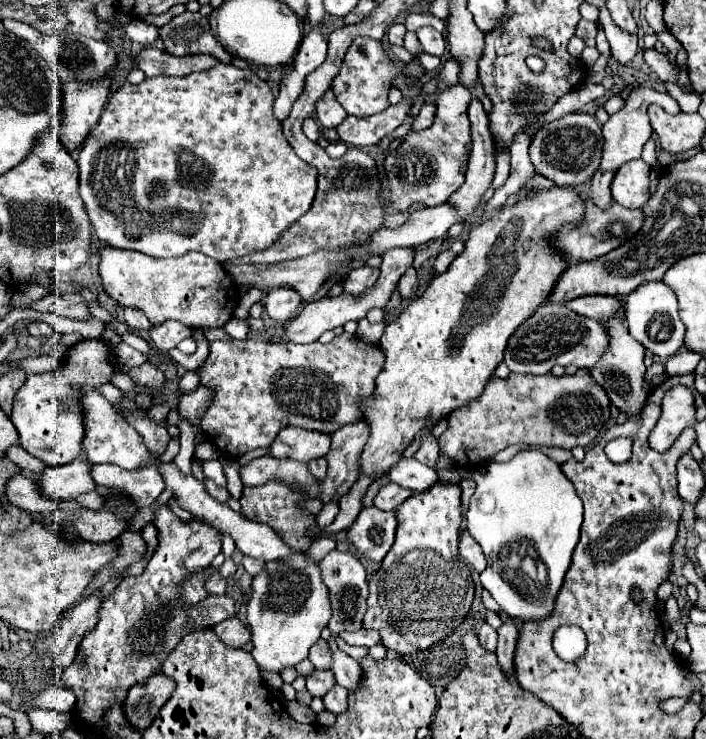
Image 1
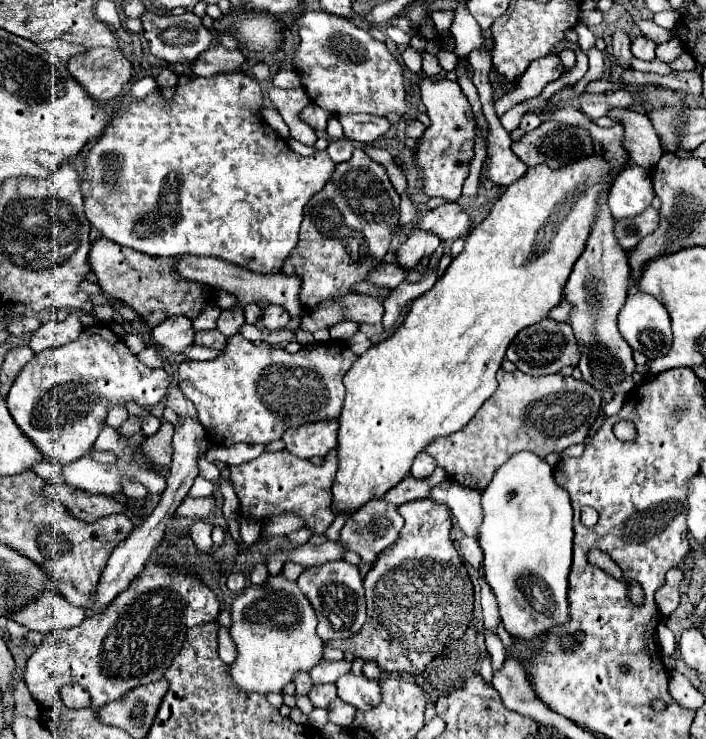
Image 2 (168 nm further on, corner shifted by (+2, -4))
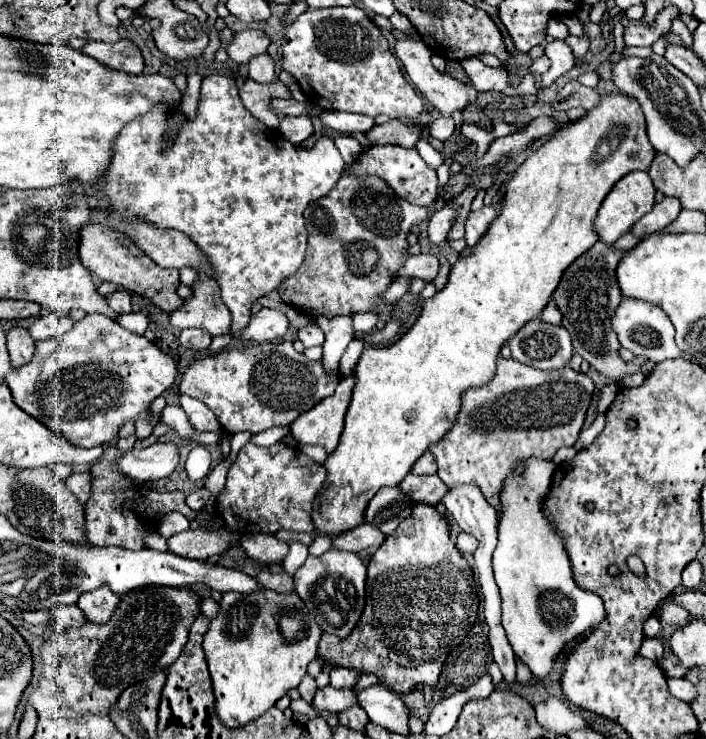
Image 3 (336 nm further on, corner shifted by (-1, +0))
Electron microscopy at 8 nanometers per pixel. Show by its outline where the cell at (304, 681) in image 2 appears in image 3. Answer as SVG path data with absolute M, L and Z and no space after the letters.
M304 676L302 678L302 682L300 682L300 686L298 686L298 692L300 692L300 696L306 700L306 702L312 702L312 698L314 698L314 694L316 694L316 682L314 682L314 678L312 676Z

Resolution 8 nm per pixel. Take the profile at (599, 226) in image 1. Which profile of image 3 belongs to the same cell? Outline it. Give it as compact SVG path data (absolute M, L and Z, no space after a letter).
M664 198L662 202L656 202L654 208L642 216L634 226L632 226L632 234L636 238L642 238L642 236L648 236L648 234L654 234L658 230L664 230L668 224L672 224L678 214L680 214L680 202L676 198Z

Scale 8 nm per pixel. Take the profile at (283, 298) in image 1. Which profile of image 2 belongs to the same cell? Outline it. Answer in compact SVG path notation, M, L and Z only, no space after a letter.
M269 304L265 310L263 310L263 326L269 330L269 332L275 332L275 330L283 330L289 322L289 314L285 312L285 308L277 306L277 304Z

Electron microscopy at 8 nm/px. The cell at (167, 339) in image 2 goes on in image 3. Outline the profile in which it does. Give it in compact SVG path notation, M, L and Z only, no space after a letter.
M198 274L198 280L192 284L192 296L170 314L174 328L202 328L212 336L222 336L230 332L228 308L220 298L220 286L216 280L206 274Z

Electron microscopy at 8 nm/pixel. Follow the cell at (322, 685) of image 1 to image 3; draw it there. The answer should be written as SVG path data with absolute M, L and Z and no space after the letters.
M326 686L322 690L316 692L314 700L312 700L312 708L318 710L318 712L342 712L344 708L350 708L350 706L356 706L358 700L356 700L356 692L354 690L338 690L338 688L332 688L332 686Z

